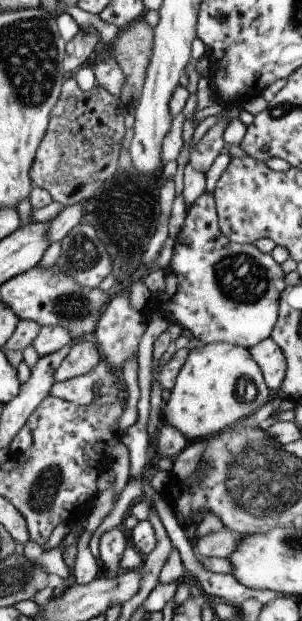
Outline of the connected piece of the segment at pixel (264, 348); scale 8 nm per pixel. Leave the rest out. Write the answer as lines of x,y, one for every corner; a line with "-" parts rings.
266,338
248,349
248,353
260,368
268,390
278,390
286,372
286,360
280,346
270,338

